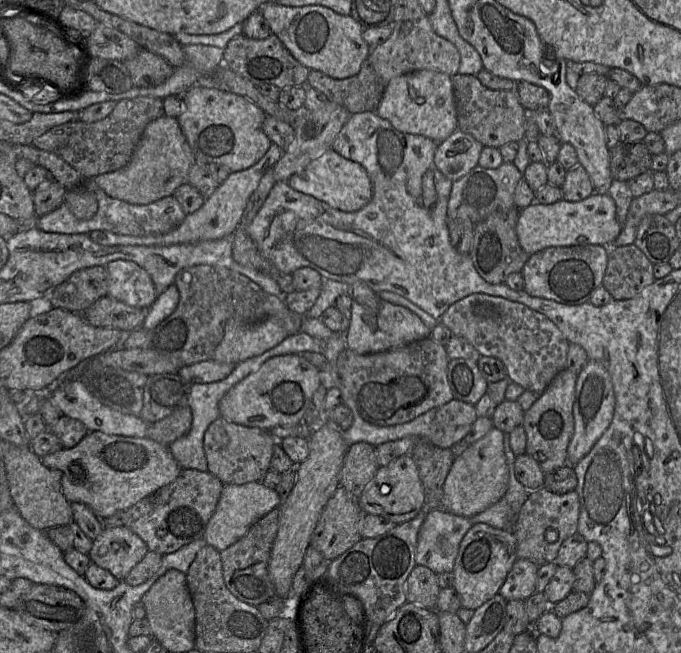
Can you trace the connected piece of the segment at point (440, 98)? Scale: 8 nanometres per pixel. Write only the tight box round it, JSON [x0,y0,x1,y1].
[376,70,457,143]

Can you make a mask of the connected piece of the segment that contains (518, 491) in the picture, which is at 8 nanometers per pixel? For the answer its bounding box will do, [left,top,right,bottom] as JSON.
[472,433,529,530]

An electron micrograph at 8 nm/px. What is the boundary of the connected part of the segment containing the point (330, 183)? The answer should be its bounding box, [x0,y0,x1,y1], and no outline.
[286,148,373,212]

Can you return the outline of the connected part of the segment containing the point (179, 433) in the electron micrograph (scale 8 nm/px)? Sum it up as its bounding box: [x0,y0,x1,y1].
[147,405,192,446]

